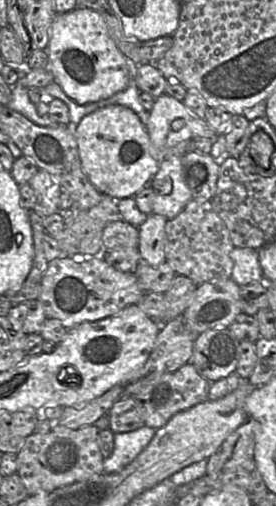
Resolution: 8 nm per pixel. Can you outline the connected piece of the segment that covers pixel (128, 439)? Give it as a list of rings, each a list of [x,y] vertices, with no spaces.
[[[148,426],[134,431],[114,433],[113,452],[104,460],[104,472],[121,471],[144,450],[155,433],[156,429]]]

